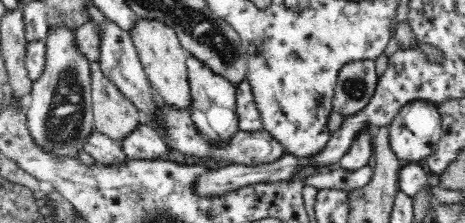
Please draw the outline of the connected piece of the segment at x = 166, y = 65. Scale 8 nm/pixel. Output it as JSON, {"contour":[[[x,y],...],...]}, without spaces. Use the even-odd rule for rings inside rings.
{"contour":[[[139,19],[140,21],[136,22],[130,35],[153,90],[159,95],[165,106],[170,109],[190,112],[193,98],[191,97],[190,78],[186,66],[189,54],[182,47],[179,37],[170,26],[153,19]]]}

